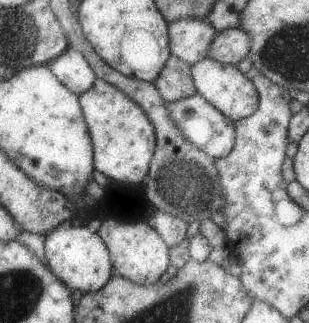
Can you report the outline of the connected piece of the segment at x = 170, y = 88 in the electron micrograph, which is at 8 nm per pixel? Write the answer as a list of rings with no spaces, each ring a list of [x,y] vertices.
[[[172,55],[153,84],[165,102],[175,102],[197,92],[191,76],[191,65]]]

